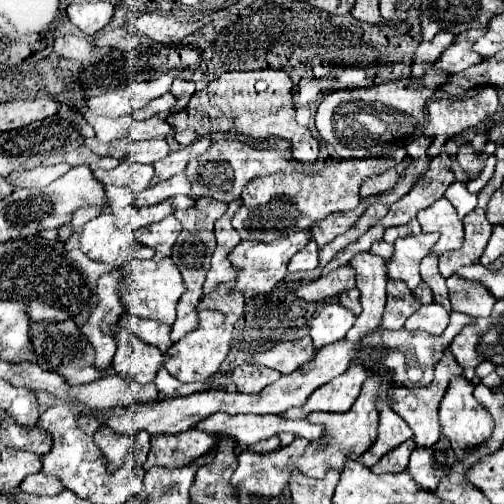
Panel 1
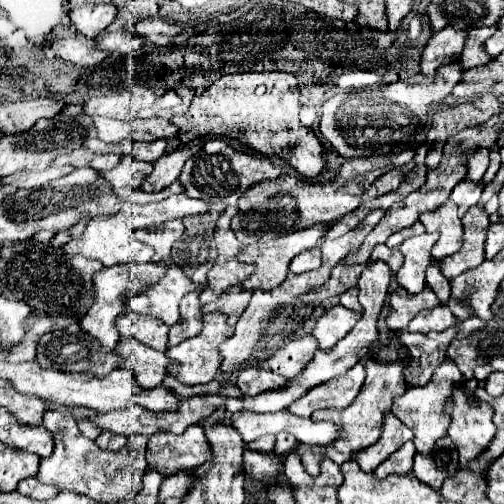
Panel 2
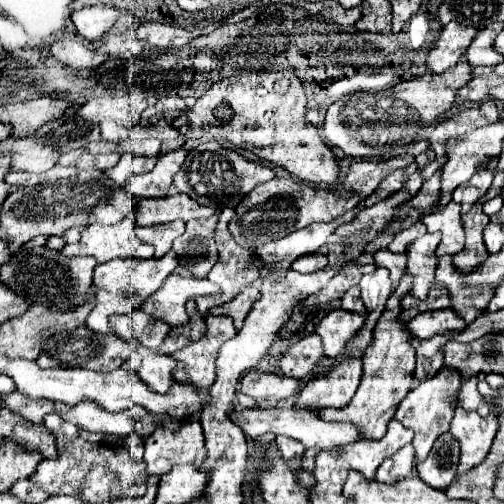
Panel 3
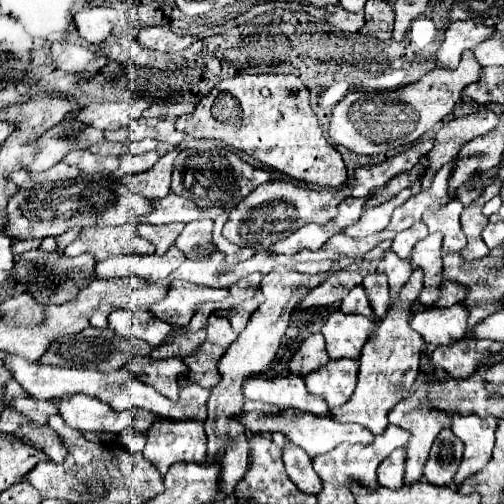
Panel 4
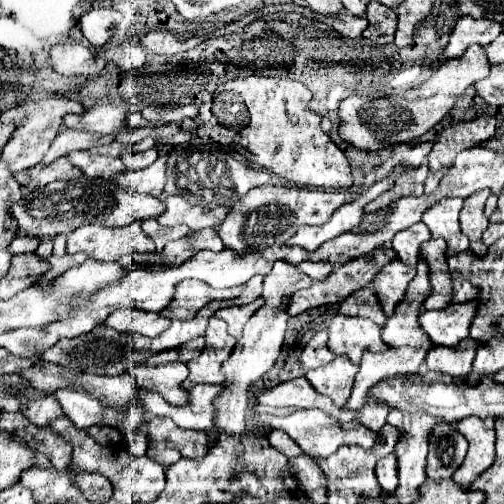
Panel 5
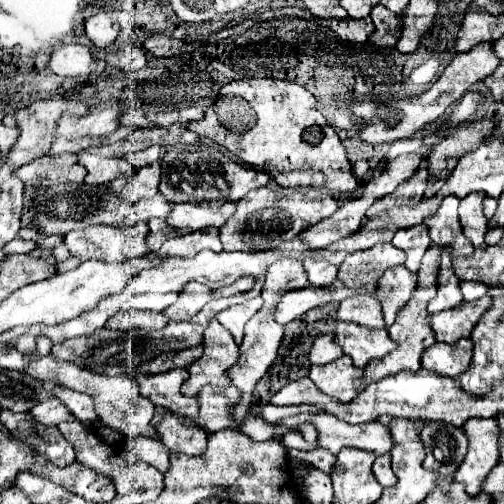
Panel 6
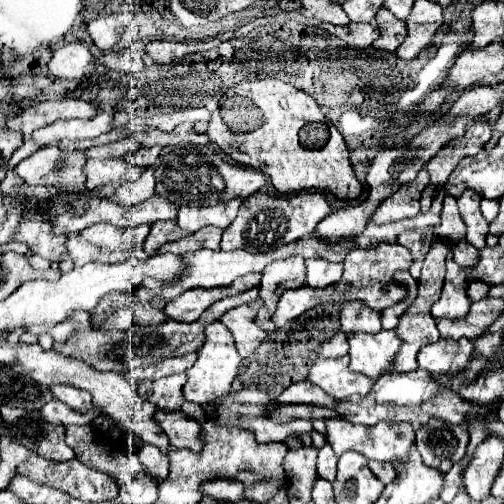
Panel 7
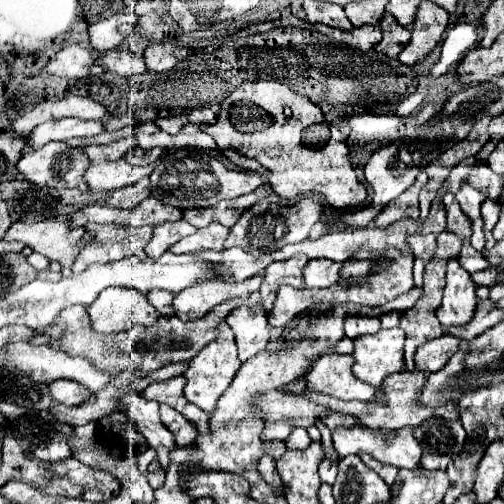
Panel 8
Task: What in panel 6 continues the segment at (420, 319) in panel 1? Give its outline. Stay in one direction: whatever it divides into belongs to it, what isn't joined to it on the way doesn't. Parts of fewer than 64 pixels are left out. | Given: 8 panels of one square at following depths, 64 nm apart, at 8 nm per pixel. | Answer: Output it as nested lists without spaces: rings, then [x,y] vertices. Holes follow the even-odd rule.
[[[486,294],[484,298],[476,302],[466,302],[456,310],[434,314],[430,322],[432,322],[432,330],[436,332],[436,340],[446,344],[456,344],[460,338],[470,338],[476,320],[480,320],[480,316],[488,312],[488,308],[492,308],[492,298]]]

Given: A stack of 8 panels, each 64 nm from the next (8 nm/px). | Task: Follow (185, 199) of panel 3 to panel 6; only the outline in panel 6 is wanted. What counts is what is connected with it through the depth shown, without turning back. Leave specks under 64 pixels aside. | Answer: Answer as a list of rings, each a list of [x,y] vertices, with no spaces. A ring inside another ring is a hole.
[[[226,202],[220,208],[196,206],[196,204],[174,204],[166,222],[174,228],[200,230],[206,226],[224,226],[226,220],[236,212],[236,202]]]

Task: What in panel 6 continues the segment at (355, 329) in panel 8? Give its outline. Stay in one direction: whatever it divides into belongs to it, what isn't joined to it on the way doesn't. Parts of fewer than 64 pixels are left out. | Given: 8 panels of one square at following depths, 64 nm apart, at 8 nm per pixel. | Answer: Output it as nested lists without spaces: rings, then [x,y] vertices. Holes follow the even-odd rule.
[[[356,294],[346,298],[338,308],[338,322],[350,322],[364,328],[384,328],[380,302],[372,294]]]

